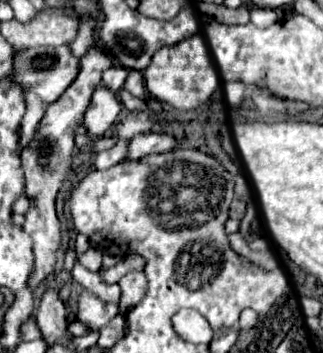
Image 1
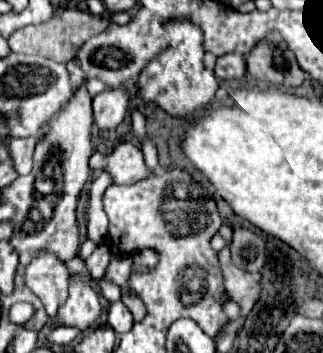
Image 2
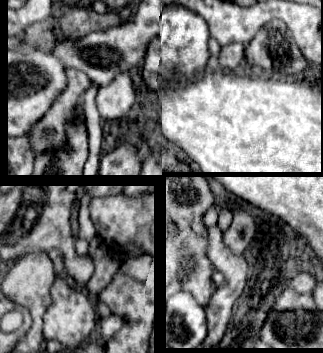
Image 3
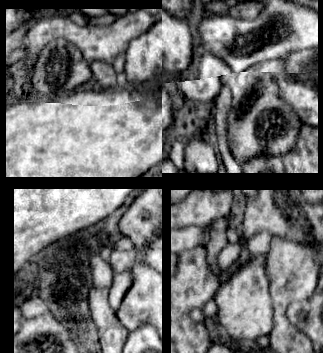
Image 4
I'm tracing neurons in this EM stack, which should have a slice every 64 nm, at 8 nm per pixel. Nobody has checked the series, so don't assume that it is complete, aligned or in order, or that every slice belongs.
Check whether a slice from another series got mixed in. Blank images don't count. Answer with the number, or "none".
none

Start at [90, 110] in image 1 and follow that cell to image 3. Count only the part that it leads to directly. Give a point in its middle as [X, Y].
[114, 101]

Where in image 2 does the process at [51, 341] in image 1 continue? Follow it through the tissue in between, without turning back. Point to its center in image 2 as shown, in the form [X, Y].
[46, 277]

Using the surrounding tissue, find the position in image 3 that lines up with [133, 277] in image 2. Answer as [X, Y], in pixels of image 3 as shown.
[119, 286]

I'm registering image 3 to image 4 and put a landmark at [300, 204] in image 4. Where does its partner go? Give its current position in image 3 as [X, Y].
[15, 209]

